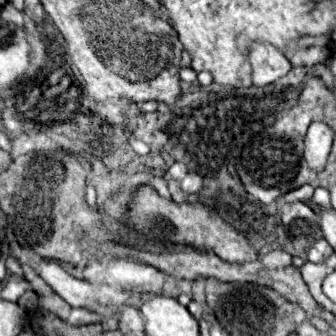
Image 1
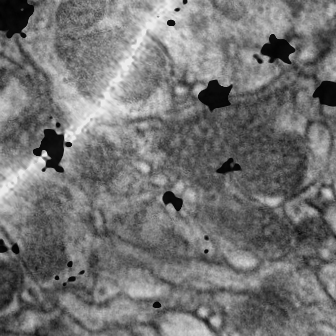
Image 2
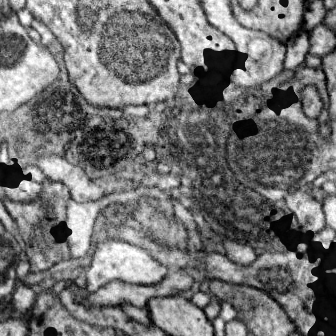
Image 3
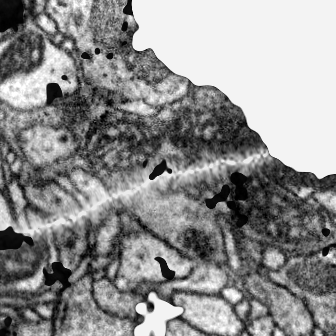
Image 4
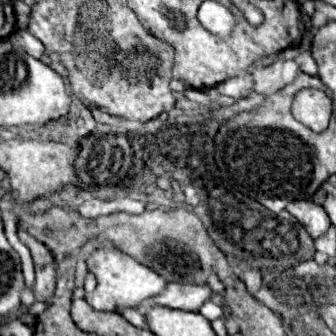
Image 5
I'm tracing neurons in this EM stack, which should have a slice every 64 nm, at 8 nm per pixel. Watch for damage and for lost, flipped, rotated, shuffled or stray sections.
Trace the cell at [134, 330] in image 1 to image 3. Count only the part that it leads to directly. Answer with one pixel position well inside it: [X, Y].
[140, 315]

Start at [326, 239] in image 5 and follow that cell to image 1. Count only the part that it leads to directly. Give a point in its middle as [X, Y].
[317, 254]

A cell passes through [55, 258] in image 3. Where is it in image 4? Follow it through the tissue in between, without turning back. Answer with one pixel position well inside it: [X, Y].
[71, 234]

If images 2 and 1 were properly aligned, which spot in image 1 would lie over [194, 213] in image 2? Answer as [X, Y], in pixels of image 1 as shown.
[186, 199]

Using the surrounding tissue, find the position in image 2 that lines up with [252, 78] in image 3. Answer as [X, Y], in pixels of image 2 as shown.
[243, 87]

